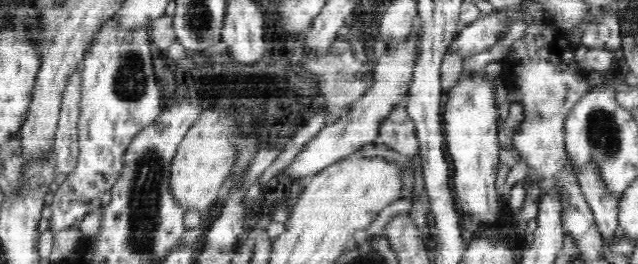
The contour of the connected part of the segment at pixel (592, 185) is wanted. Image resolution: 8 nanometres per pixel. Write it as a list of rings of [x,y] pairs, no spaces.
[[[584,165],[576,175],[576,183],[592,210],[602,239],[618,241],[614,238],[614,231],[619,227],[619,201],[605,193],[605,185],[601,185],[600,179],[596,165]]]

